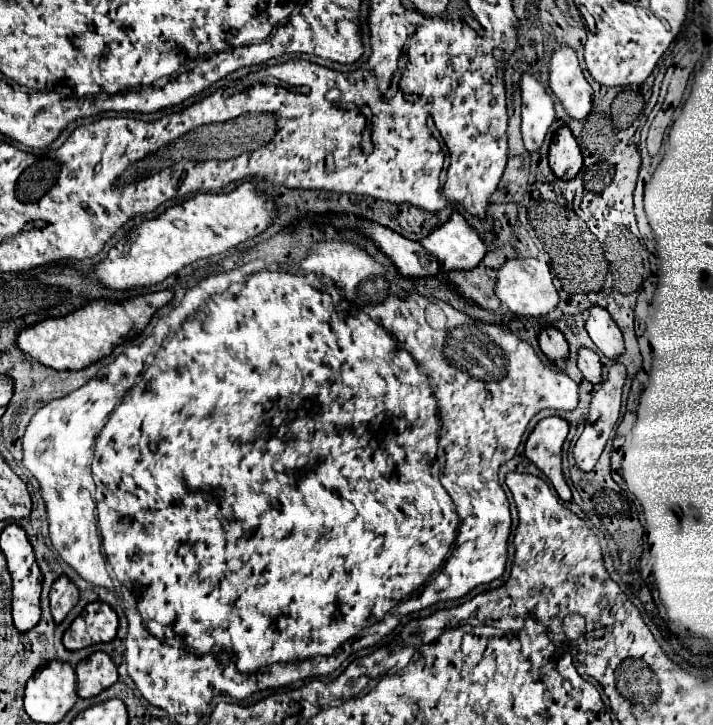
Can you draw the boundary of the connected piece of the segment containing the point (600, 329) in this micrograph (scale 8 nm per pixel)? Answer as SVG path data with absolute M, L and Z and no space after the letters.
M591 306L589 308L589 318L585 322L585 328L591 336L591 340L595 342L595 346L611 360L615 360L617 356L623 354L625 344L623 344L623 334L617 328L617 324L613 322L613 318L609 316L609 312L605 308L599 306Z

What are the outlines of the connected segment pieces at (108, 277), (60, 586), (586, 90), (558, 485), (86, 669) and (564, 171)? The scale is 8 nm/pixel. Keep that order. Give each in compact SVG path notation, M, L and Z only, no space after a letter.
M249 182L229 194L197 194L179 206L167 208L161 216L131 228L129 234L109 250L107 258L95 264L85 276L99 280L101 286L113 292L153 286L195 260L211 258L257 236L269 226L273 208L271 198L255 192L255 186Z
M61 576L51 586L49 600L51 600L51 614L53 614L55 622L59 624L67 616L67 612L77 604L79 588L67 576Z
M561 46L551 56L549 86L573 120L583 120L593 108L593 90L585 80L577 54Z
M551 416L541 420L525 442L525 456L551 480L561 500L571 500L571 490L561 472L561 448L569 434L569 422Z
M95 652L75 668L79 698L97 696L101 690L117 682L117 666L105 652Z
M567 126L559 128L549 146L549 166L561 180L573 180L583 166L581 150Z

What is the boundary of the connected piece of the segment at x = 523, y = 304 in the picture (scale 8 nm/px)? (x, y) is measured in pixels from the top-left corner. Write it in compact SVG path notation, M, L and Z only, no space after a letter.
M515 258L505 262L497 274L495 294L517 316L547 316L559 304L559 294L553 286L553 276L547 262L535 258Z

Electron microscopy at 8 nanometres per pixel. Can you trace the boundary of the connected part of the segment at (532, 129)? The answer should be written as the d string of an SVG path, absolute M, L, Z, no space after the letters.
M525 74L521 78L521 98L523 98L521 108L523 144L527 152L537 152L543 144L549 126L555 120L553 102L545 88L531 74Z

